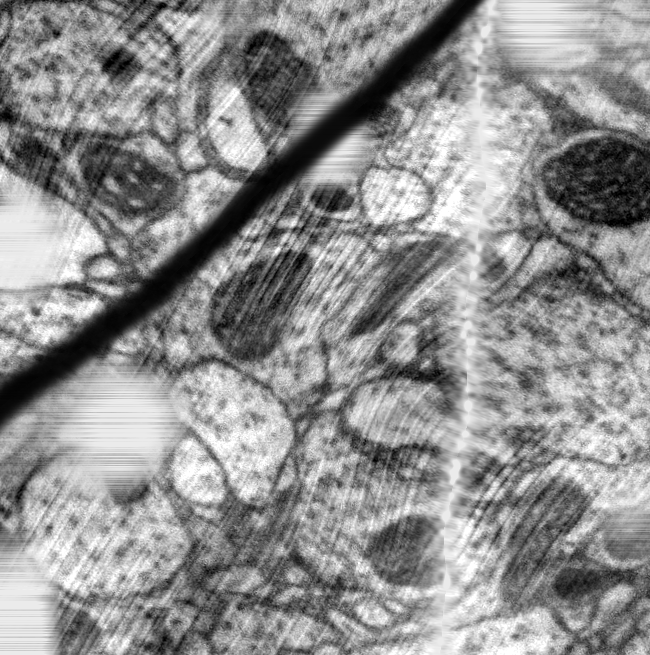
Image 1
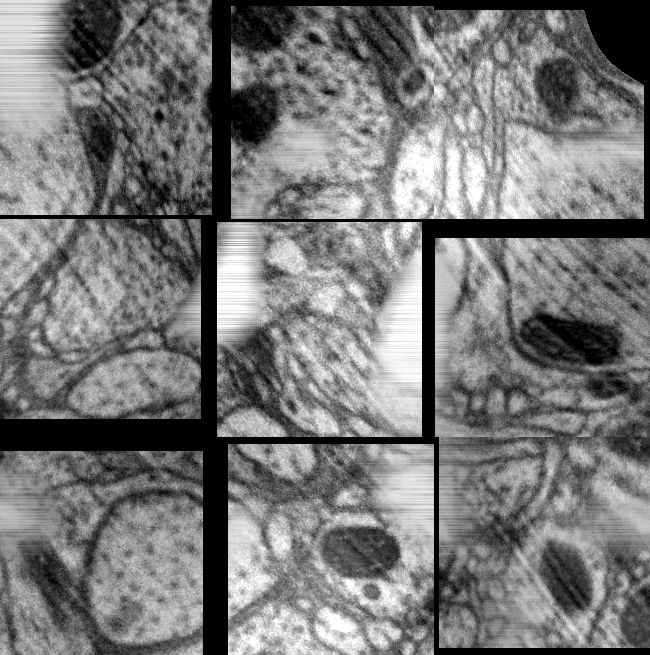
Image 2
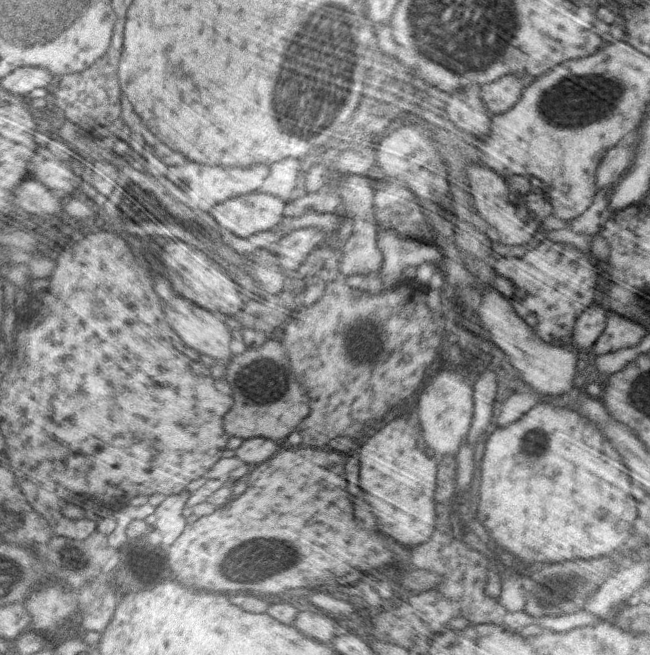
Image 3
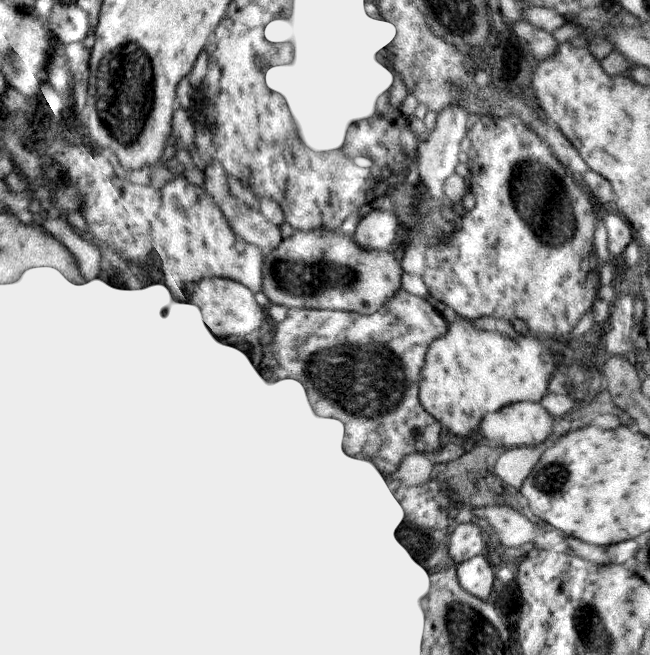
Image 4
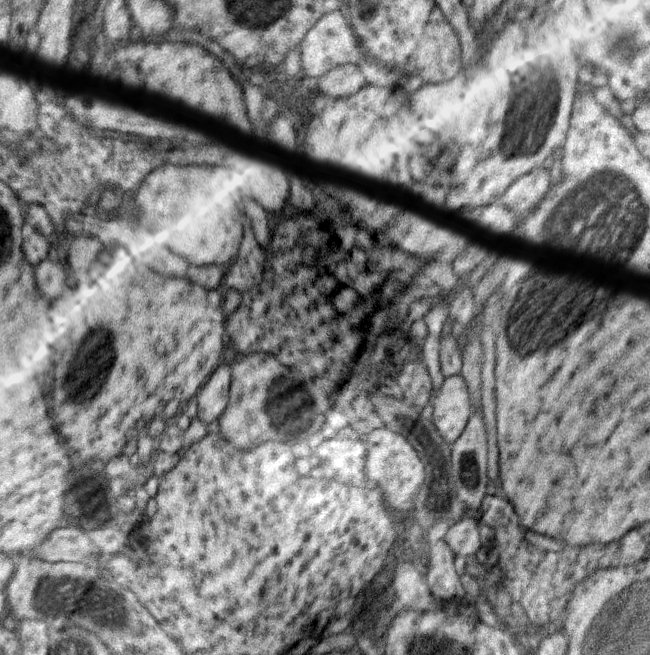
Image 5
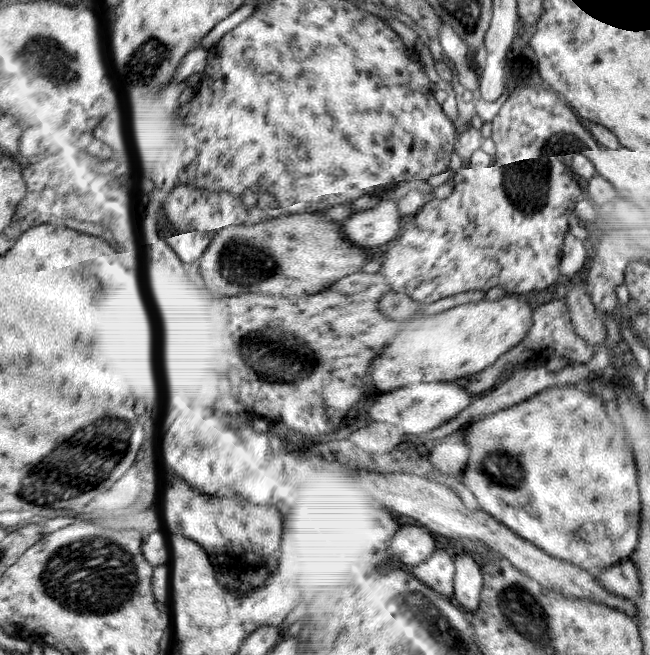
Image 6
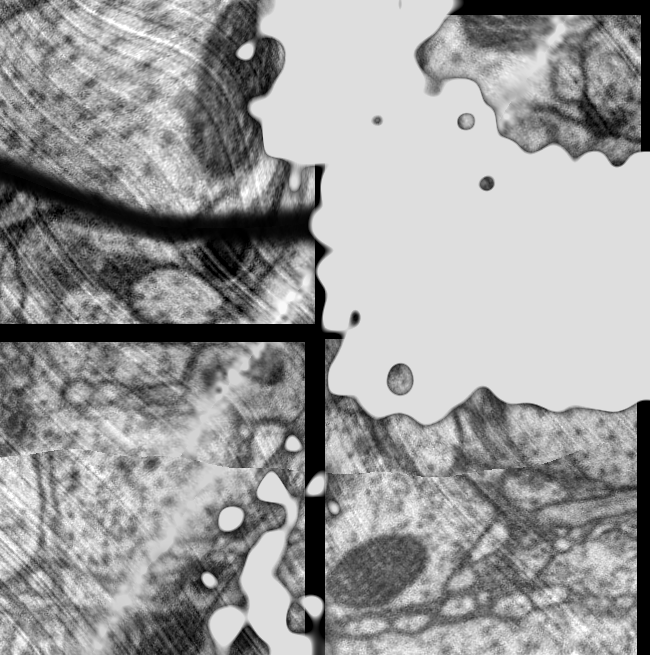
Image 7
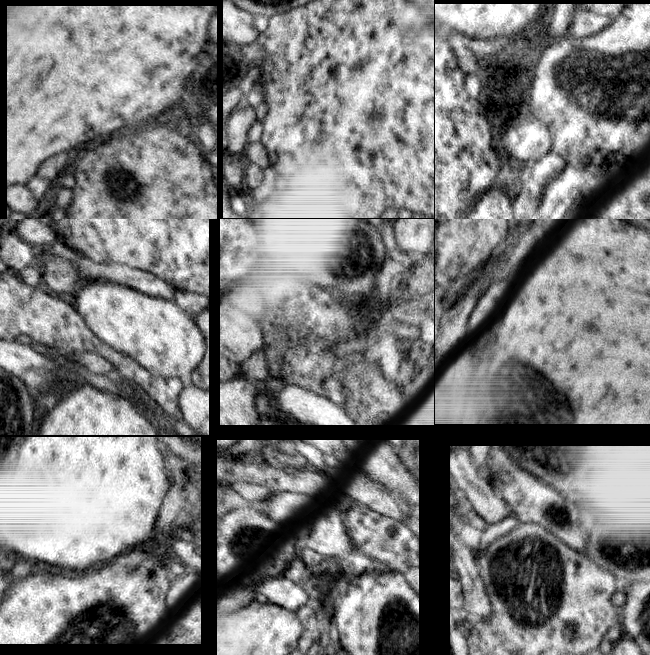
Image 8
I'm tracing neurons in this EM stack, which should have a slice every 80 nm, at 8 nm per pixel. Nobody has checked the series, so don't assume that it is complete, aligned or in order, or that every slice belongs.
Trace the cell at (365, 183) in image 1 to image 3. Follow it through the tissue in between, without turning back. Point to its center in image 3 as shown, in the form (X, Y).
(194, 273)

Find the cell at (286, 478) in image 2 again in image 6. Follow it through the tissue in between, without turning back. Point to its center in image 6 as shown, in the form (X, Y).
(418, 408)

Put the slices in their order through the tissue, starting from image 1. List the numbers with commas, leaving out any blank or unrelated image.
1, 4, 7, 6, 3, 5, 8, 2

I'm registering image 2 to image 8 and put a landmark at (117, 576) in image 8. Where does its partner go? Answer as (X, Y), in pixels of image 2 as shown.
(263, 623)

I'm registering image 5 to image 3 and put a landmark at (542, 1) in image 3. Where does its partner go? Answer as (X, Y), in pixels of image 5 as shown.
(624, 142)

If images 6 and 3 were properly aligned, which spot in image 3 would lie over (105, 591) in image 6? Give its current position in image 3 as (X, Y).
(491, 28)

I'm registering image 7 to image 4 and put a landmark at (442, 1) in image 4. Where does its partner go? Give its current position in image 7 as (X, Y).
(169, 643)

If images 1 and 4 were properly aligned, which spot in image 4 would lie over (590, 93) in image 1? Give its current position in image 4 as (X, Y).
(32, 100)

